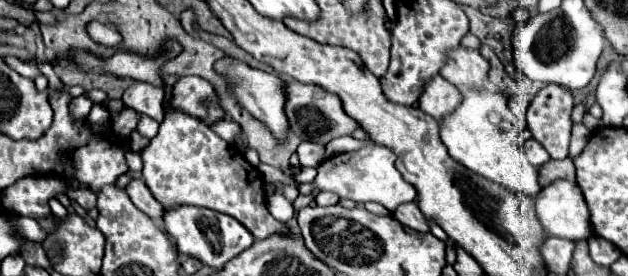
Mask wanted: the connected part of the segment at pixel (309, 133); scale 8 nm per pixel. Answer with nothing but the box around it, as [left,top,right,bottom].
[287,82,361,144]

